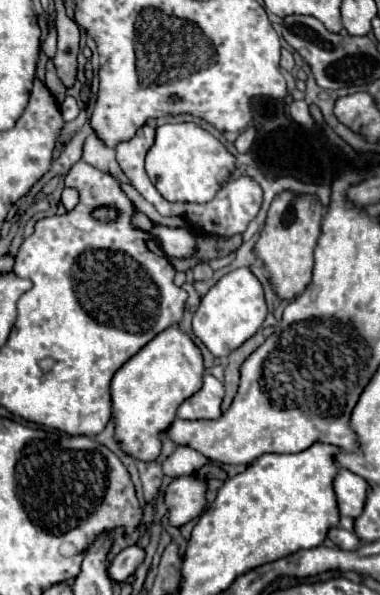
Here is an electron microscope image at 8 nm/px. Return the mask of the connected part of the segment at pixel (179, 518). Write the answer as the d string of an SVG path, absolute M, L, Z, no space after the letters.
M181 475L167 485L163 499L169 511L169 523L173 527L183 527L203 513L207 503L207 481L197 475Z

